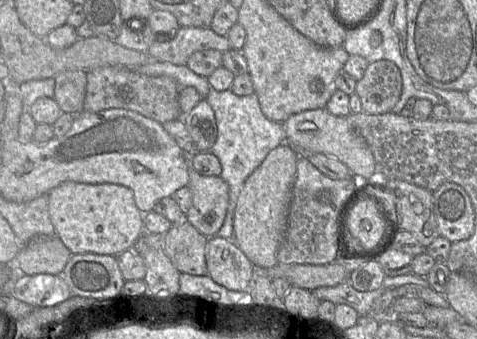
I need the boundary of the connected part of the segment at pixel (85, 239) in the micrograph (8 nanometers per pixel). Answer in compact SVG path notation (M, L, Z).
M65 181L48 193L48 210L56 236L72 255L118 256L133 248L144 233L144 214L135 204L133 192L119 184Z

